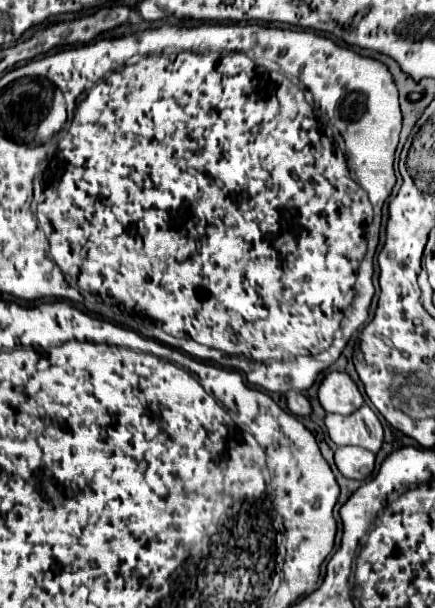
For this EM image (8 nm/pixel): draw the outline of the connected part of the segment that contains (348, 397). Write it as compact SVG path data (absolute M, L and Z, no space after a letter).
M330 372L322 380L318 390L318 400L326 412L344 414L344 416L356 412L364 404L356 384L344 372Z

